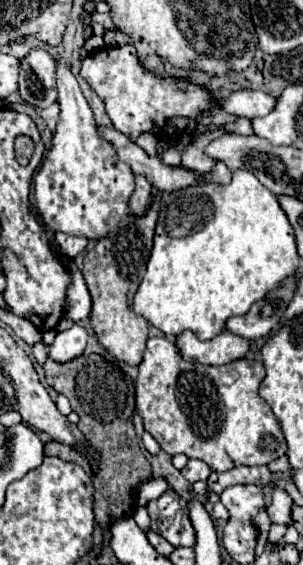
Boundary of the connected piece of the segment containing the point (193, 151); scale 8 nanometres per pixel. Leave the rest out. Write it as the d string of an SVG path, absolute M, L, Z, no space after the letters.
M216 129L216 131L210 131L210 133L198 137L190 147L186 147L186 151L182 155L182 165L188 165L188 169L196 169L196 171L202 171L202 173L212 169L214 159L204 155L204 149L206 149L208 141L212 141L212 137L220 137L224 133L226 133L224 129Z

